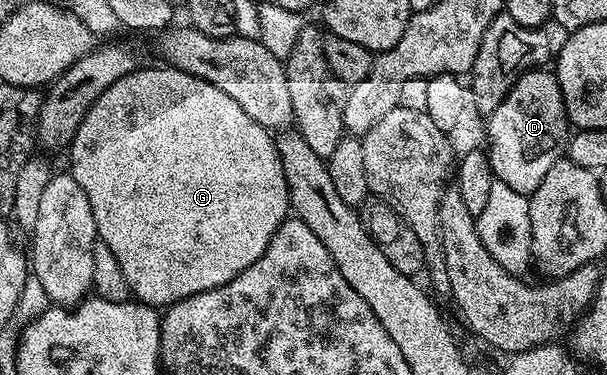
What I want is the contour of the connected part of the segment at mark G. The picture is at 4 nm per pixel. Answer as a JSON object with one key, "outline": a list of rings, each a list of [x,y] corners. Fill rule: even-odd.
{"outline":[[[159,65],[160,67],[141,66],[132,71],[122,81],[114,81],[98,101],[86,113],[82,125],[78,125],[78,133],[72,139],[70,152],[72,151],[72,167],[70,174],[78,185],[82,185],[82,193],[86,193],[86,201],[90,201],[90,209],[94,213],[94,225],[96,226],[96,238],[99,242],[114,253],[123,276],[126,277],[126,285],[132,290],[133,296],[141,303],[157,309],[167,308],[169,305],[194,297],[198,293],[206,293],[210,289],[218,289],[242,269],[250,269],[262,253],[266,253],[266,245],[274,237],[274,233],[282,226],[290,215],[288,201],[288,186],[282,169],[282,161],[278,157],[278,149],[273,132],[267,127],[258,125],[254,117],[249,117],[242,110],[242,105],[234,101],[222,89],[214,89],[206,81],[198,77],[188,75],[177,67]]]}

